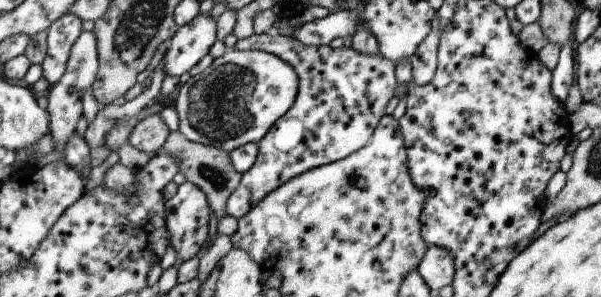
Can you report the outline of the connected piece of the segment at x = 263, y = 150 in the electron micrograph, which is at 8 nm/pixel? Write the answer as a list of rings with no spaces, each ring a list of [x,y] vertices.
[[[273,32],[239,40],[236,49],[262,50],[280,56],[299,73],[300,92],[291,110],[259,142],[259,159],[243,174],[238,190],[230,196],[226,214],[237,219],[280,186],[310,169],[350,156],[371,142],[372,135],[386,116],[386,108],[402,87],[396,80],[396,66],[382,54],[366,54],[350,47],[308,46],[295,38]]]

